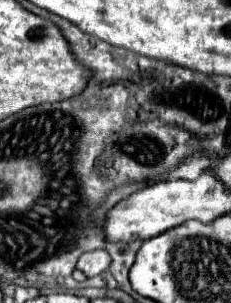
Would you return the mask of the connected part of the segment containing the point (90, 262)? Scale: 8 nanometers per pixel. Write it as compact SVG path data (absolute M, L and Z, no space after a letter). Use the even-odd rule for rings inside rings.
M106 250L86 252L80 256L76 268L82 270L86 276L98 276L110 268L110 254L106 254Z

